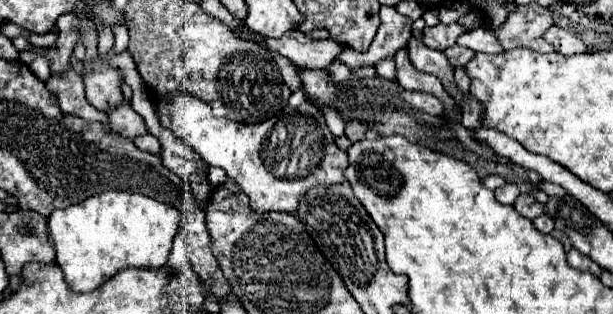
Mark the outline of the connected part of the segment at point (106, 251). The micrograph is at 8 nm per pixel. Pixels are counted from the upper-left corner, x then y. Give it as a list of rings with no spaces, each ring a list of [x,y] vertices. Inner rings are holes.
[[[106,191],[78,205],[54,211],[48,217],[56,247],[56,265],[64,271],[68,285],[80,293],[98,289],[128,267],[164,269],[178,225],[180,213],[172,205],[126,191]]]

